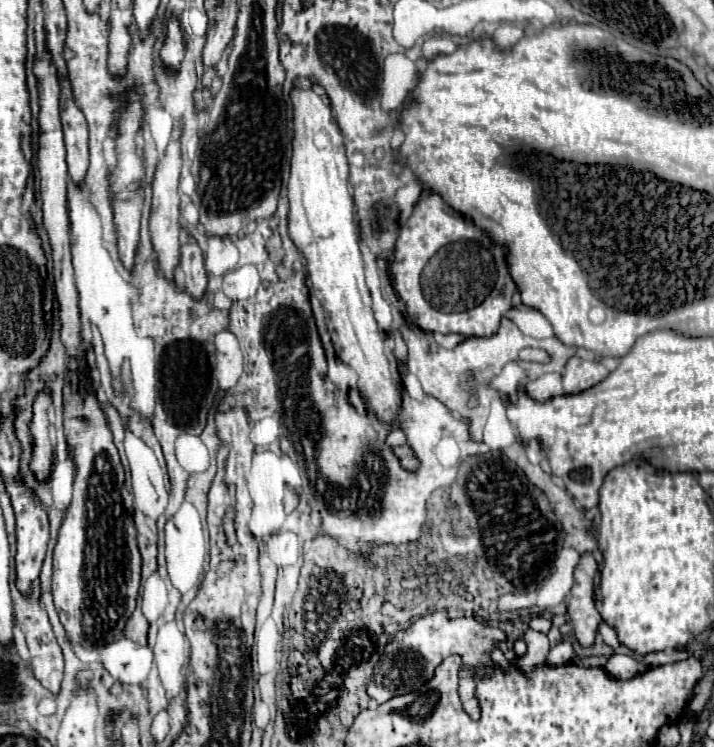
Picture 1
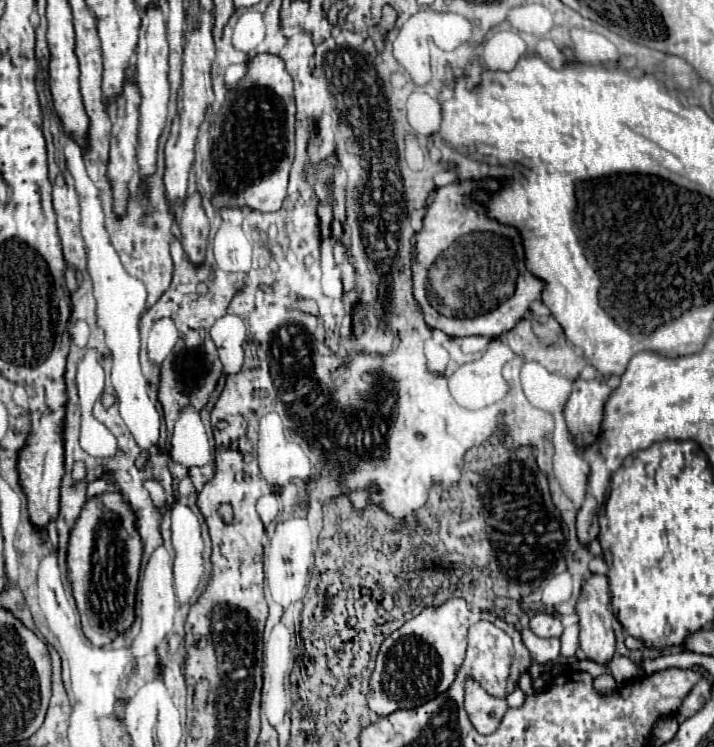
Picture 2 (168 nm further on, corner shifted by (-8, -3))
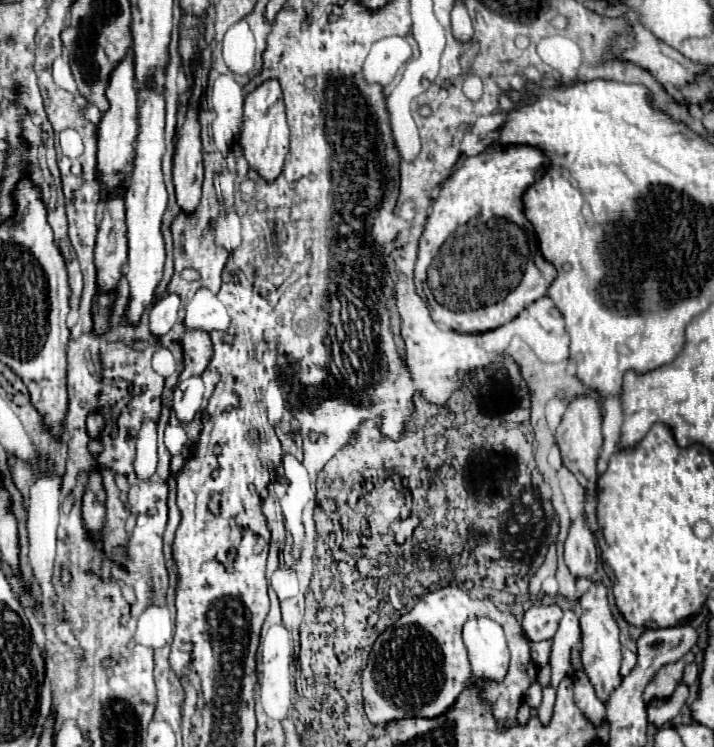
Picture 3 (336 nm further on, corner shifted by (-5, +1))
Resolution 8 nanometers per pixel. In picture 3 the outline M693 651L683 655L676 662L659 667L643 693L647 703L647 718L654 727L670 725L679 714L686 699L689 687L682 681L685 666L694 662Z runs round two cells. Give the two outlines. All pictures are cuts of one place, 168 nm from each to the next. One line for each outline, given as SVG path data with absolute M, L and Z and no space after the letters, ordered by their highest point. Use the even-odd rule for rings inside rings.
M690 651L676 662L666 663L659 667L658 672L648 682L645 693L643 693L645 702L650 702L653 698L668 698L673 694L675 686L682 681L685 666L694 662L694 655L693 651Z
M683 681L678 682L673 694L668 698L653 698L647 702L647 718L654 727L661 728L670 725L679 714L686 699L689 697L689 687Z

